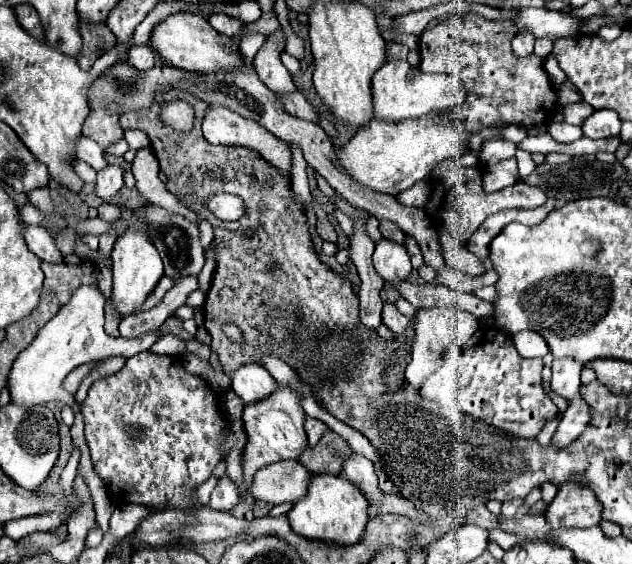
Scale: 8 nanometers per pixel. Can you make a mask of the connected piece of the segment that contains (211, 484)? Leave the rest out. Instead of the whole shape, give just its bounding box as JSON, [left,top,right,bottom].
[193,478,217,504]

